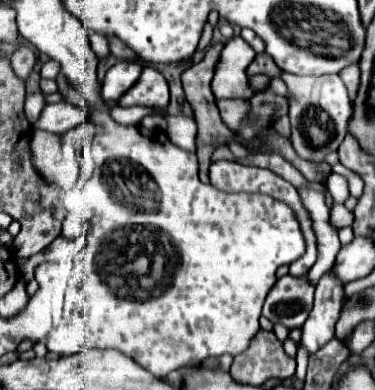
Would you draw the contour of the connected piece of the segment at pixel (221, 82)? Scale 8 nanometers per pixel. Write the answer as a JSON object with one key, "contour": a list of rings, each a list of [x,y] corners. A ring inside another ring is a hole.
{"contour":[[[233,37],[225,43],[221,57],[215,67],[215,75],[211,81],[211,89],[215,97],[225,99],[249,99],[253,97],[253,91],[249,89],[247,81],[247,67],[255,59],[255,51],[249,43],[245,43],[241,37]]]}

